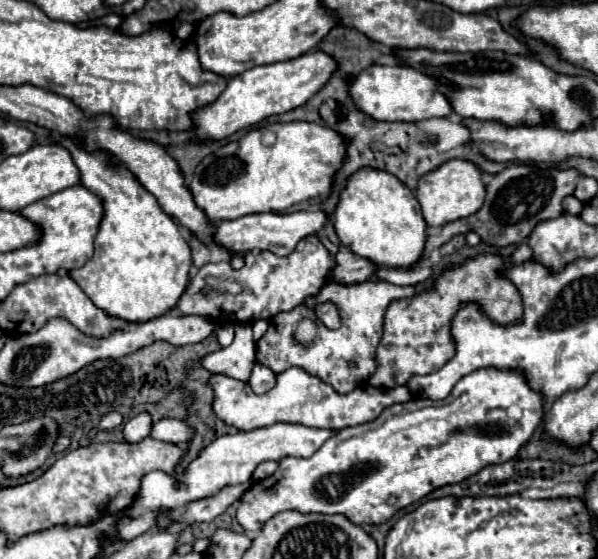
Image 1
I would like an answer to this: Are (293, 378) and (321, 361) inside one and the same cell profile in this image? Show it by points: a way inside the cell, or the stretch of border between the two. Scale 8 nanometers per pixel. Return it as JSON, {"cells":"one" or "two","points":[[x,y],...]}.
{"cells":"two","points":[[277,374],[283,373],[286,369],[292,367],[302,368],[305,369],[305,372],[319,377],[324,383],[328,383],[328,385],[333,387]]}

